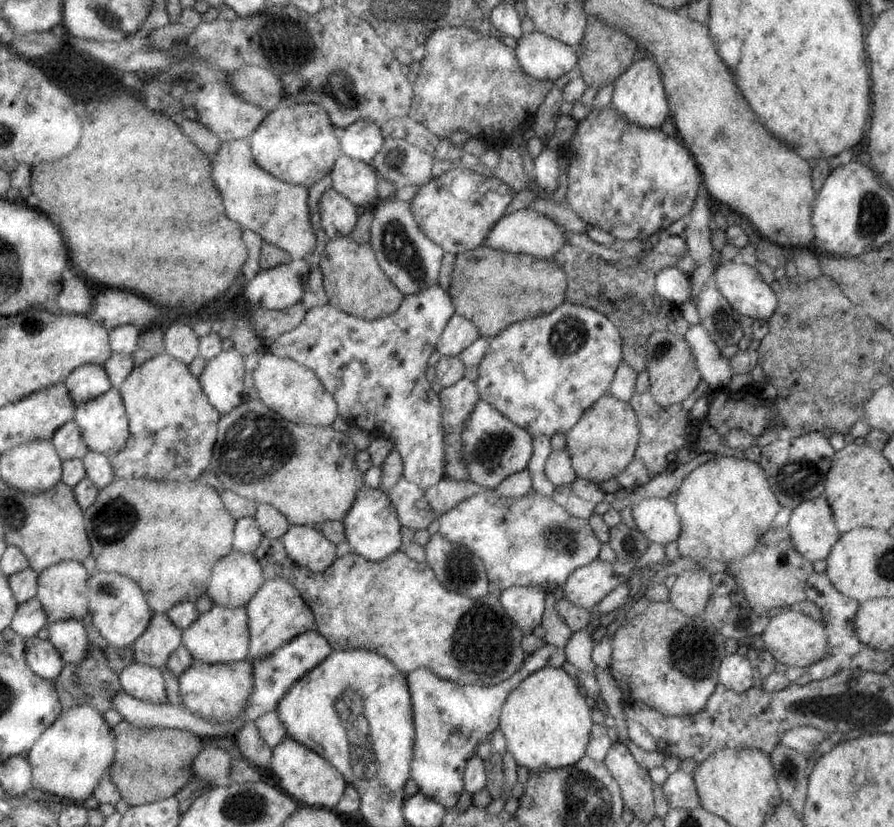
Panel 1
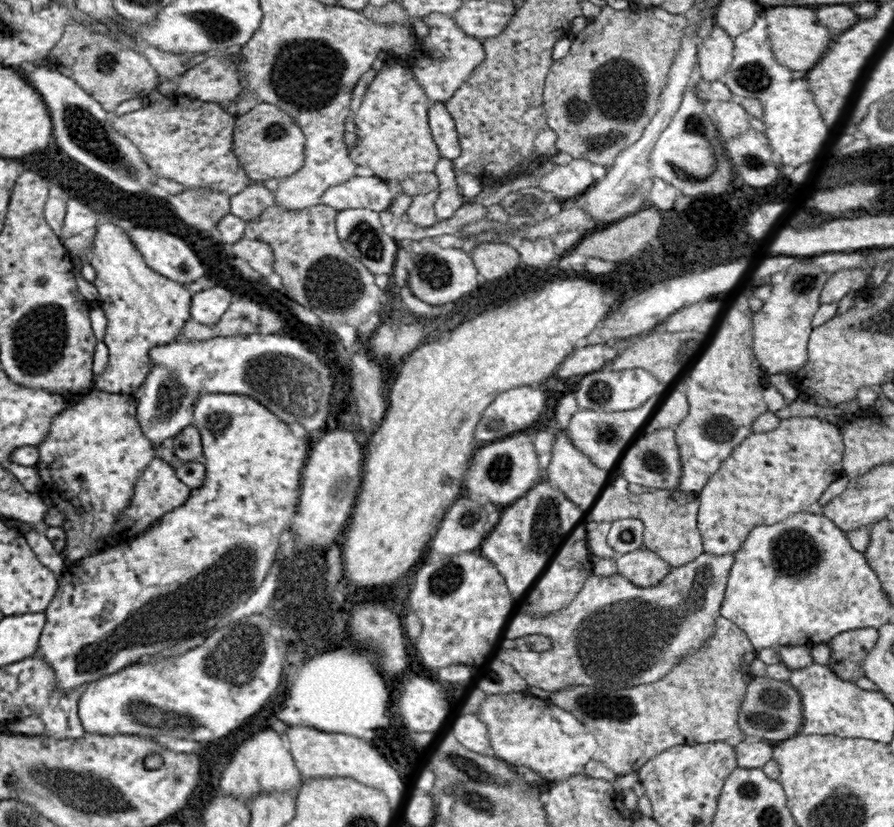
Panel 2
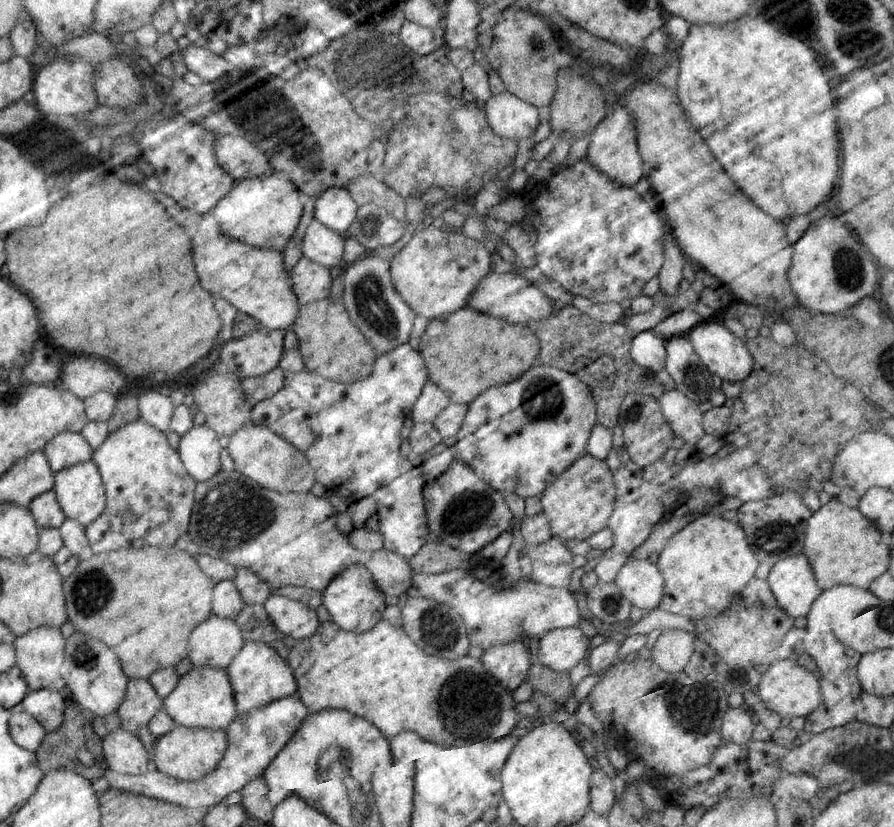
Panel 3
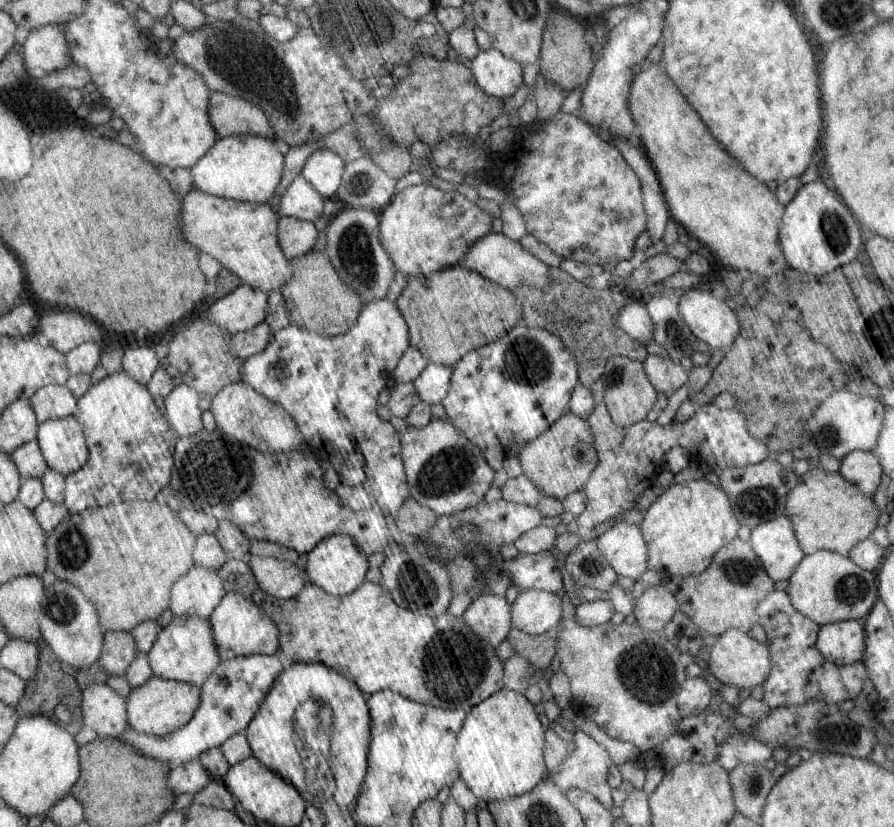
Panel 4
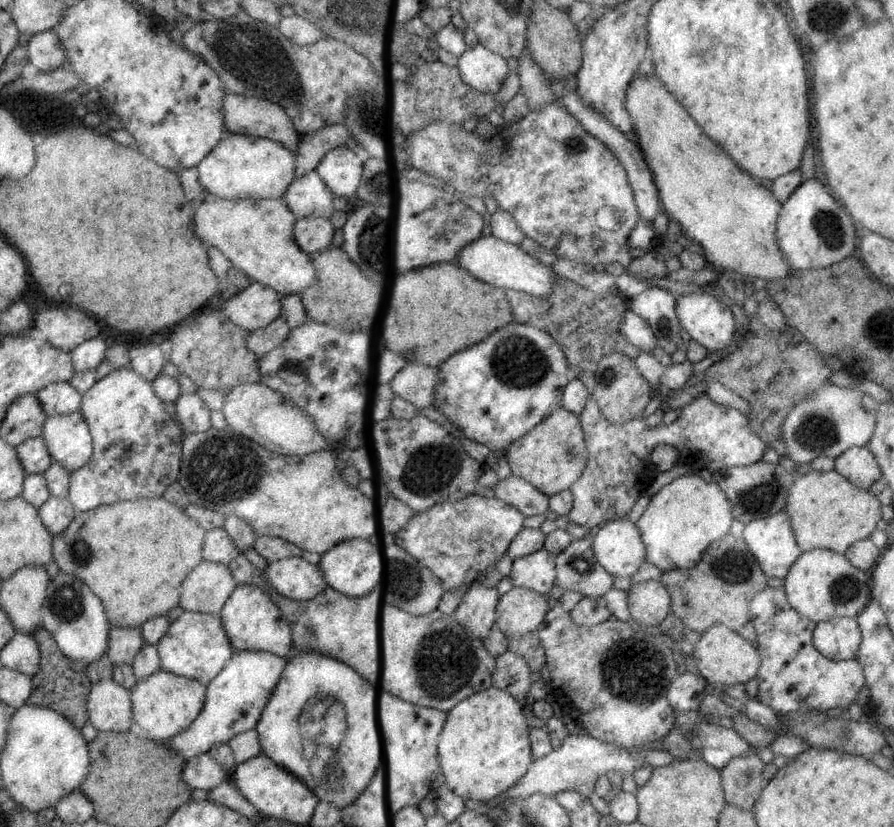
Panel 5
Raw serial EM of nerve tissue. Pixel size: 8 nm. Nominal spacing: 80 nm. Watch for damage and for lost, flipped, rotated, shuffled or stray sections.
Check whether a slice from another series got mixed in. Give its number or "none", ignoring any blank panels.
2

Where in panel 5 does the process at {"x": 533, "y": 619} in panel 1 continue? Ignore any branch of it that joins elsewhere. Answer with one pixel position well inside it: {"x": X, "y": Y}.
{"x": 476, "y": 612}

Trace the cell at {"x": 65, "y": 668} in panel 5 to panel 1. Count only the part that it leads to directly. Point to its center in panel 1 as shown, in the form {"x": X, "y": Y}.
{"x": 91, "y": 682}

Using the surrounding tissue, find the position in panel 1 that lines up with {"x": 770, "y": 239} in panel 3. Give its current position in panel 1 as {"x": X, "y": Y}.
{"x": 797, "y": 179}

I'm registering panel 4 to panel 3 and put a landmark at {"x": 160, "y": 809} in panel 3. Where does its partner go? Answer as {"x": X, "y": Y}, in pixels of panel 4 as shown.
{"x": 138, "y": 766}

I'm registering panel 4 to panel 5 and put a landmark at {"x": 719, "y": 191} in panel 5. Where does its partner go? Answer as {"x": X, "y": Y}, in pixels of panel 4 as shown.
{"x": 726, "y": 191}

